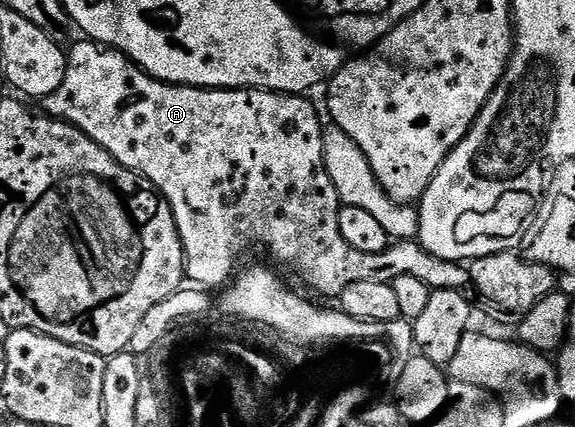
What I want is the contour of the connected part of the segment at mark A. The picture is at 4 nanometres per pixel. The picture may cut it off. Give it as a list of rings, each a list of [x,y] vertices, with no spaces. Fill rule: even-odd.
[[[89,39],[81,40],[76,42],[74,46],[69,46],[66,58],[66,74],[60,83],[60,87],[56,87],[56,91],[52,91],[52,95],[45,98],[45,116],[55,117],[57,121],[66,121],[70,125],[76,126],[81,133],[93,139],[101,149],[112,154],[125,169],[131,169],[134,173],[138,173],[144,179],[153,183],[155,189],[162,194],[162,198],[172,207],[172,215],[176,219],[180,243],[186,256],[186,277],[189,280],[194,280],[195,282],[191,282],[195,286],[205,287],[207,290],[214,289],[217,285],[219,287],[225,286],[235,276],[236,268],[234,269],[234,264],[249,249],[258,249],[263,245],[266,248],[267,255],[272,260],[287,265],[308,288],[315,289],[316,292],[323,293],[326,297],[334,297],[334,299],[341,298],[345,289],[352,287],[352,283],[390,283],[400,275],[412,275],[415,279],[420,279],[420,283],[424,283],[431,291],[435,289],[462,291],[467,288],[465,285],[470,281],[471,287],[488,304],[495,305],[500,312],[507,313],[508,316],[514,317],[513,319],[521,319],[528,315],[528,311],[532,311],[532,307],[536,303],[540,303],[540,299],[544,299],[548,294],[555,292],[555,270],[548,268],[546,265],[534,265],[531,261],[527,261],[525,256],[514,251],[497,253],[491,257],[478,257],[475,261],[466,264],[461,261],[440,259],[427,251],[423,245],[418,244],[417,240],[399,241],[391,244],[390,248],[375,253],[356,251],[352,247],[348,247],[348,243],[344,243],[344,235],[340,235],[338,192],[326,170],[324,139],[322,138],[324,121],[318,118],[317,107],[312,102],[305,101],[307,99],[305,96],[272,93],[264,89],[204,89],[193,85],[167,85],[164,81],[157,81],[146,70],[138,68],[126,54],[118,52],[117,49],[112,49],[108,45],[99,45],[98,42]]]

